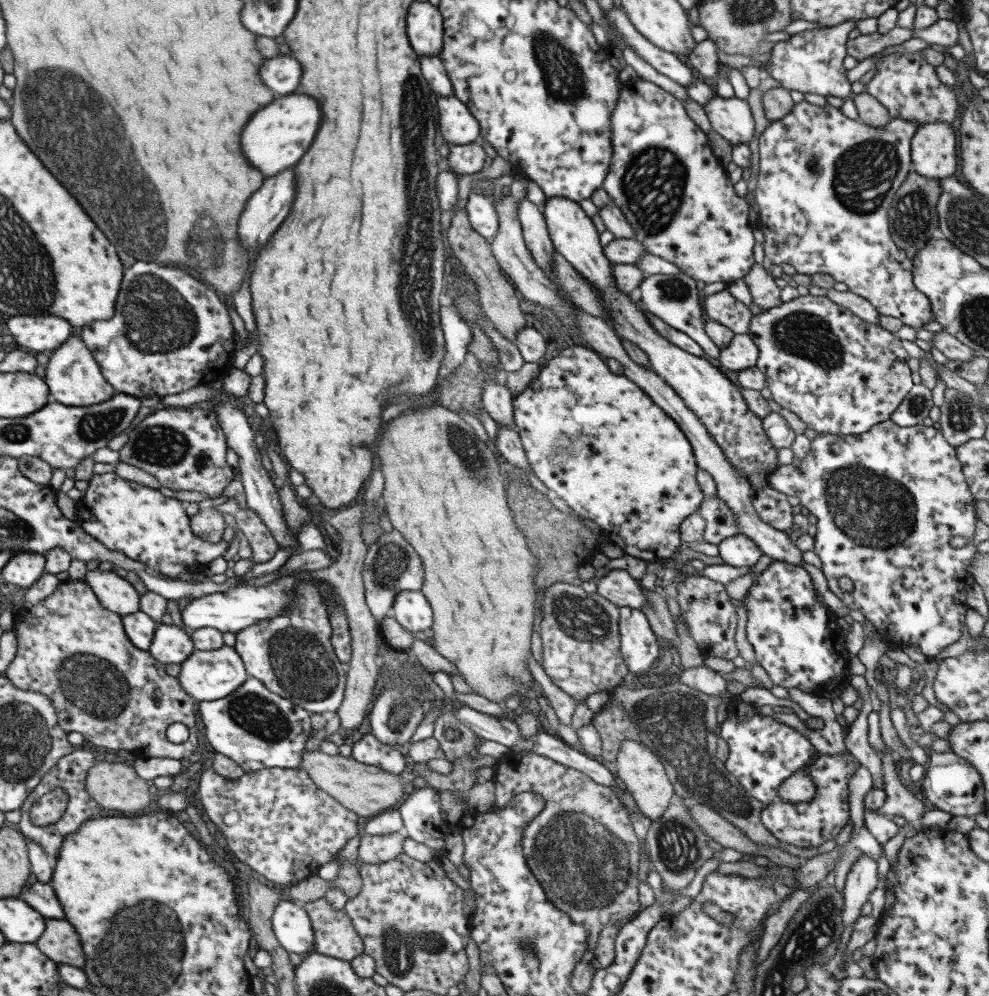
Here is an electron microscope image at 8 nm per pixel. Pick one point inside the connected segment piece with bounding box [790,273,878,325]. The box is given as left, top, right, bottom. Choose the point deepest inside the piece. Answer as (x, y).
(856, 304)

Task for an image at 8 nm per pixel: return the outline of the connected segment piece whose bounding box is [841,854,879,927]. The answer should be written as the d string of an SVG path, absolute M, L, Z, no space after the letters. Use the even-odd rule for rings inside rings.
M861 854L861 858L857 858L850 866L841 892L844 900L841 911L844 927L860 916L861 905L867 902L868 894L878 884L876 861Z

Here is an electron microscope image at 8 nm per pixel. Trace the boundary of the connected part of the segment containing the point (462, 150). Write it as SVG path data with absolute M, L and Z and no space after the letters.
M478 142L465 145L451 145L447 153L447 165L454 175L470 175L480 172L485 152Z

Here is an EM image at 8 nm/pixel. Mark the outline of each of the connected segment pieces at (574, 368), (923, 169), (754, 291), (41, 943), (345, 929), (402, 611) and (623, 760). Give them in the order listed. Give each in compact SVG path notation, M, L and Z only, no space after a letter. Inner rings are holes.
M583 344L569 347L562 346L561 352L541 364L535 380L529 383L523 390L517 392L512 400L512 415L515 431L519 435L530 470L548 488L553 490L555 496L564 500L575 513L589 518L598 524L604 534L604 540L610 541L621 548L625 555L633 556L643 561L663 560L671 557L679 546L684 546L678 531L681 521L698 509L703 499L701 489L696 483L696 460L687 438L677 428L677 424L661 412L659 406L655 406L647 394L643 394L633 382L629 382L625 376L617 376L608 369L605 358L596 354Z
M941 122L917 127L910 141L910 162L915 173L937 180L947 179L957 168L955 134Z
M754 262L743 279L752 302L758 307L768 309L780 303L780 283L769 273L768 268Z
M44 918L44 929L34 942L55 963L82 968L84 954L75 929L63 918Z
M324 898L304 903L302 909L307 913L307 918L313 929L313 944L311 952L321 953L323 956L337 957L339 960L350 961L354 956L362 953L362 942L360 936L355 932L349 917L344 913L344 910L335 910L327 904Z
M420 591L399 592L391 604L393 619L407 632L427 632L432 626L432 611Z
M622 740L619 750L616 752L616 759L612 764L612 771L617 780L625 784L625 788L633 797L637 810L649 820L657 820L665 809L674 790L664 771L664 765L640 741Z

